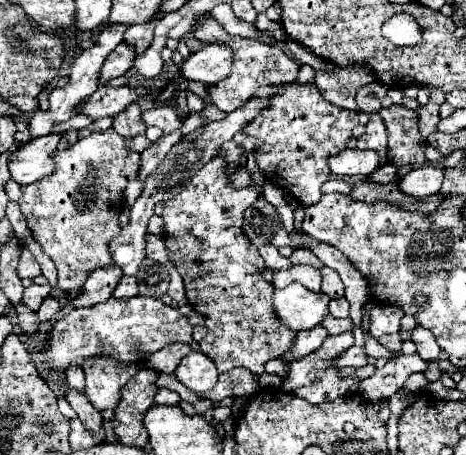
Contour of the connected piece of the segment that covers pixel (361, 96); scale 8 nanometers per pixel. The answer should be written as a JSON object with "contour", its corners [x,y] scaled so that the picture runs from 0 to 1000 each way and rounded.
{"contour":[[[803,178],[764,200],[764,226],[781,248],[803,248],[803,244],[815,244],[815,235],[820,235],[815,222],[820,222],[820,213],[828,213],[828,204],[833,204],[833,191]]]}

